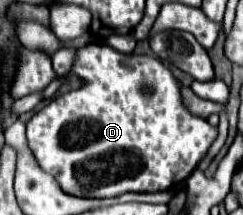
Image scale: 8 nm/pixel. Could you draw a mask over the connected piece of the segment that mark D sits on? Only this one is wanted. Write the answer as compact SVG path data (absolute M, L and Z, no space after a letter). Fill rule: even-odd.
M89 44L77 52L73 74L83 78L85 86L51 100L27 122L27 144L37 164L47 174L53 174L65 194L81 198L115 198L125 192L169 190L191 176L219 134L217 126L211 126L207 120L189 112L183 104L179 82L175 82L173 74L157 58L129 56L105 44ZM143 84L151 84L153 94L141 94Z

